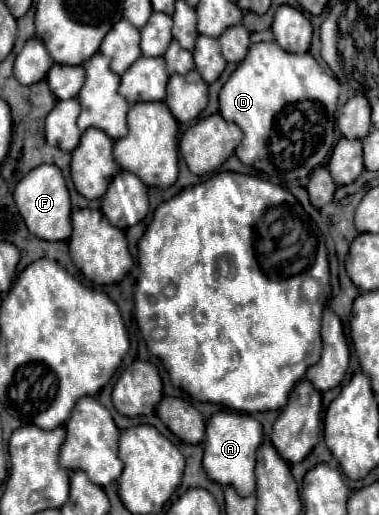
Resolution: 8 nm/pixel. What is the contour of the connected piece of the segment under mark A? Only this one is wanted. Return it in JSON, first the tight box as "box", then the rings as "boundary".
{"box":[202,411,264,497],"boundary":[[[236,411],[214,413],[206,425],[206,443],[204,443],[204,461],[202,461],[208,479],[222,487],[234,487],[234,491],[240,497],[254,495],[256,451],[262,441],[264,441],[262,425],[252,415],[236,413]]]}

